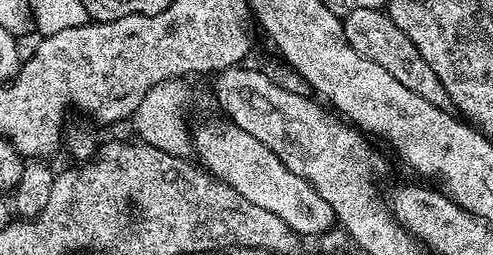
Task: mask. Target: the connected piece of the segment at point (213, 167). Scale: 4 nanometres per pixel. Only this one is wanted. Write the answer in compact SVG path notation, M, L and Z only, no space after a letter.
M217 119L204 121L192 132L193 151L198 151L197 159L211 176L232 186L232 190L248 198L252 206L260 206L276 214L276 218L280 218L280 222L298 233L299 237L318 238L335 227L336 219L332 206L328 206L328 202L320 198L318 191L308 181L289 172L284 162L280 162L280 158L276 158L276 154L268 150L268 146L264 146L250 134L244 134L244 130L225 119Z

